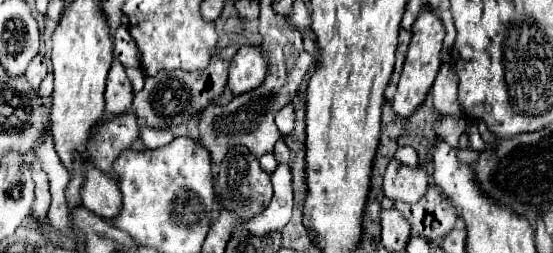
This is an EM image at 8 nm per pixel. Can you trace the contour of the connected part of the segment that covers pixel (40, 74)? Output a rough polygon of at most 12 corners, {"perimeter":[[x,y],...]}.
{"perimeter":[[36,55],[24,77],[34,91],[48,73],[44,55]]}

